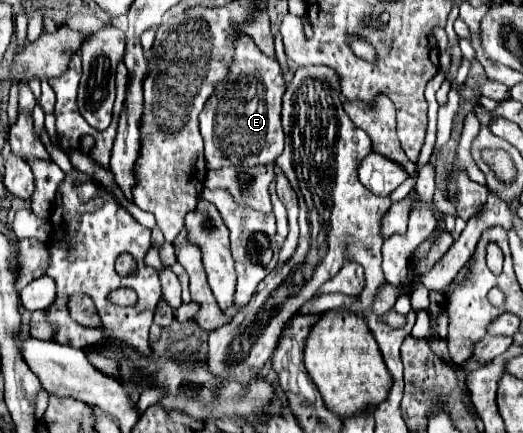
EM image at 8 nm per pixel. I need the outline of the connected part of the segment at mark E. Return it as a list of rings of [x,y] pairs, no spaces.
[[[240,35],[232,58],[230,74],[214,90],[214,96],[200,112],[200,134],[204,138],[204,156],[208,168],[236,164],[238,158],[260,154],[260,164],[274,162],[282,154],[284,134],[280,124],[284,96],[284,78],[274,58],[266,56],[251,37]]]

